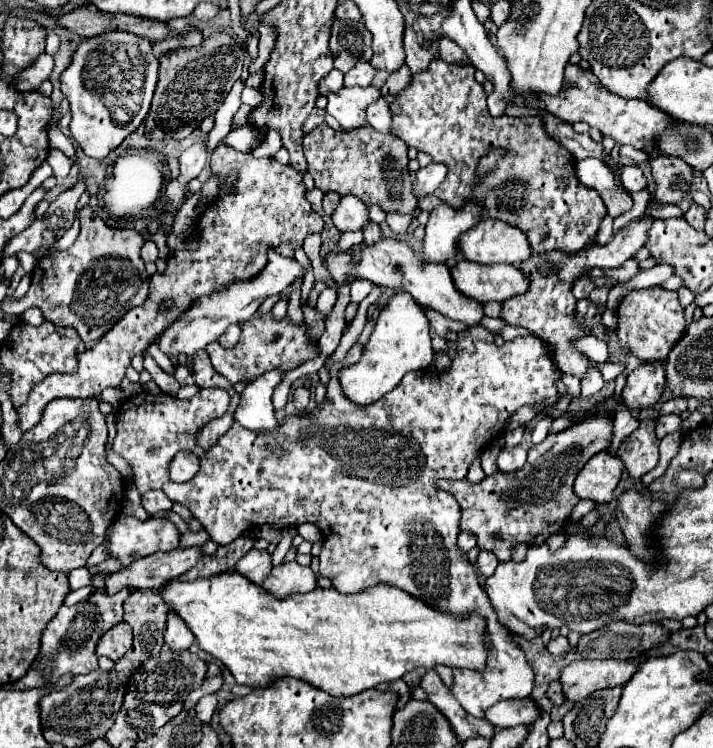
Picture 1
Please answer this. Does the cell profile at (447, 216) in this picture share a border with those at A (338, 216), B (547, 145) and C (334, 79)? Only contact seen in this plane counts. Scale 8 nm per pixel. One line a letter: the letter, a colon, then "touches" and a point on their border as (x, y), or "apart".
A: apart
B: touches (464, 204)
C: apart

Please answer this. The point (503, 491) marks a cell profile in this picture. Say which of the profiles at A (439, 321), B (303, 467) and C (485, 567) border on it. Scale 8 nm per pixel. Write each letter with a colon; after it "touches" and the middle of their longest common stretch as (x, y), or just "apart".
A: apart
B: touches (452, 496)
C: touches (492, 553)

